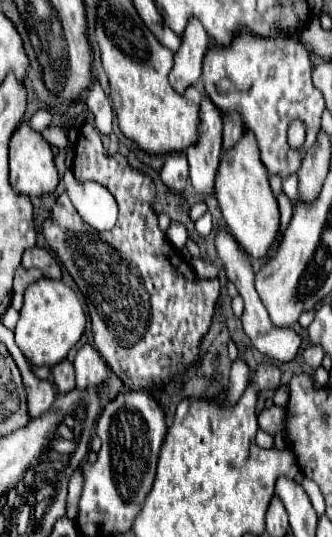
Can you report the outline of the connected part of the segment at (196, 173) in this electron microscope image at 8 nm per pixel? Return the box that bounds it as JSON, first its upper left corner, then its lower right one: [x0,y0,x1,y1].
[187,93,223,197]

